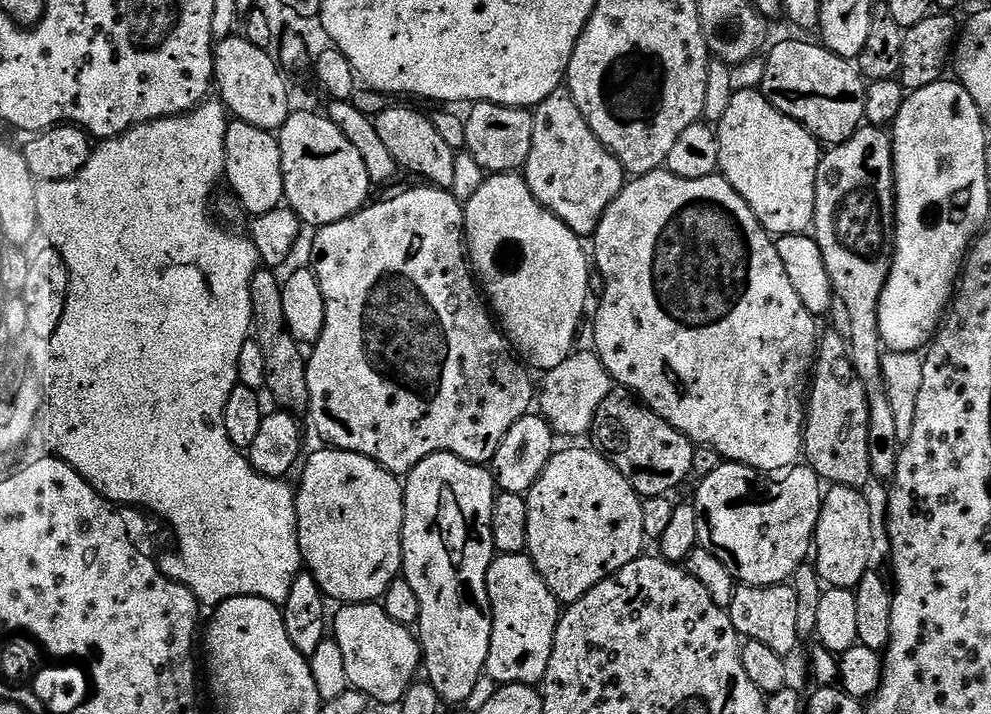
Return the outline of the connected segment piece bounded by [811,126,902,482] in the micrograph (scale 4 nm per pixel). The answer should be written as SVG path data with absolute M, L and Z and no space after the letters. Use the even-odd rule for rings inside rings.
M857 127L848 140L829 147L820 157L816 171L816 201L811 231L822 250L822 262L826 262L826 274L830 274L835 299L848 315L848 357L856 371L856 377L864 383L870 408L870 466L872 475L878 481L890 482L898 466L898 454L902 441L898 438L894 410L884 389L882 358L884 352L878 330L878 308L882 290L886 286L888 269L892 266L890 255L890 225L894 220L894 193L896 191L896 169L894 167L894 140L883 127Z

